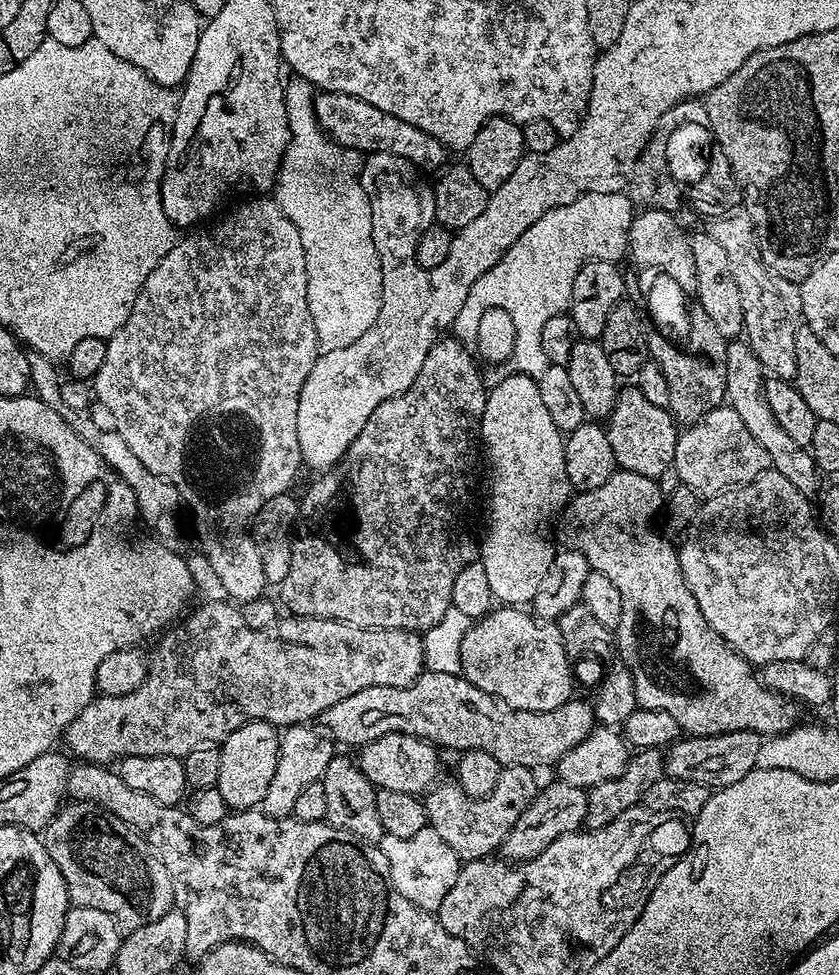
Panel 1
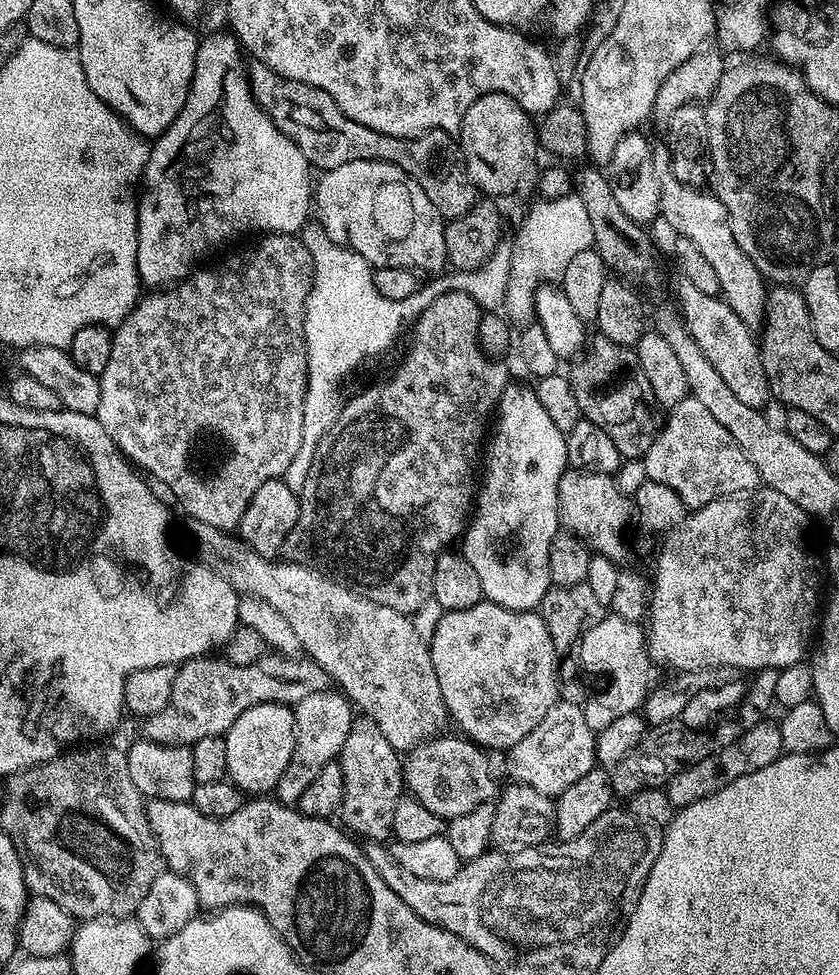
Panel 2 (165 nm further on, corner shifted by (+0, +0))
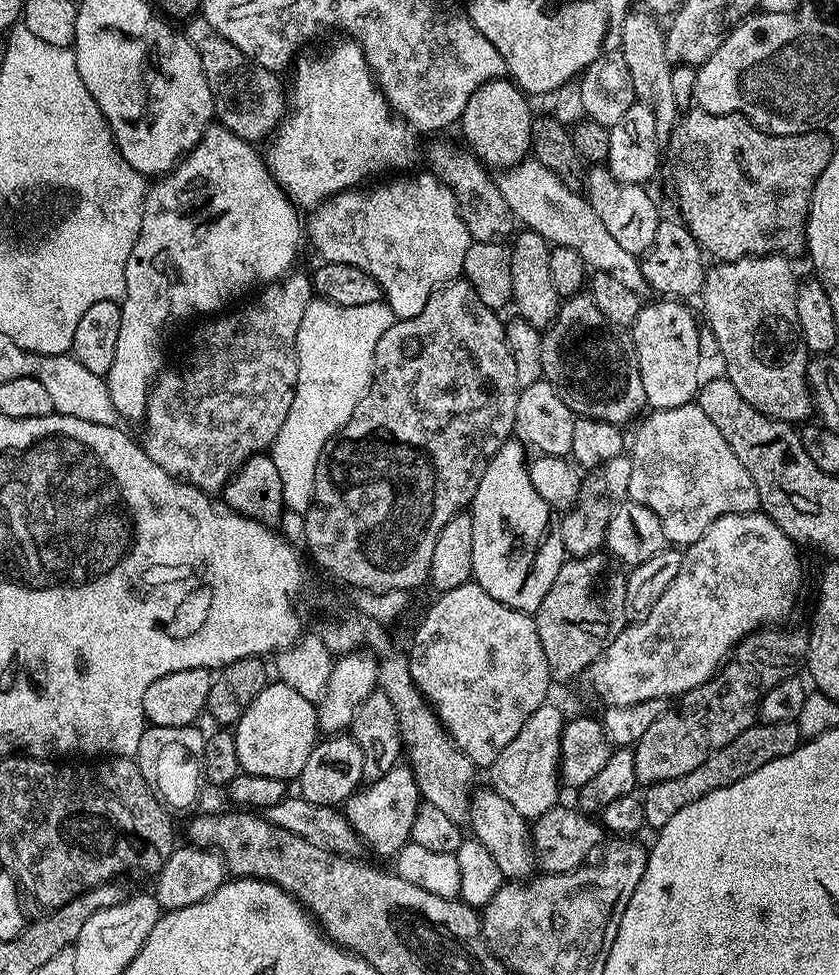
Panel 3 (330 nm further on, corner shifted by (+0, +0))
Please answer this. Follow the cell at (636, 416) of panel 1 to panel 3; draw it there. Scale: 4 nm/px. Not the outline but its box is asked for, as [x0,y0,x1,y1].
[540,294,645,426]

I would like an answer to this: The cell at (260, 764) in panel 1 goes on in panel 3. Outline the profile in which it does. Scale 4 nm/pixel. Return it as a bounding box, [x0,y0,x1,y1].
[234,682,318,781]

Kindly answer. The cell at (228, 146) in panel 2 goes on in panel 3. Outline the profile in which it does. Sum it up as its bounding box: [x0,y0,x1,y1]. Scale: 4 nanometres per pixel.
[107,122,300,421]

